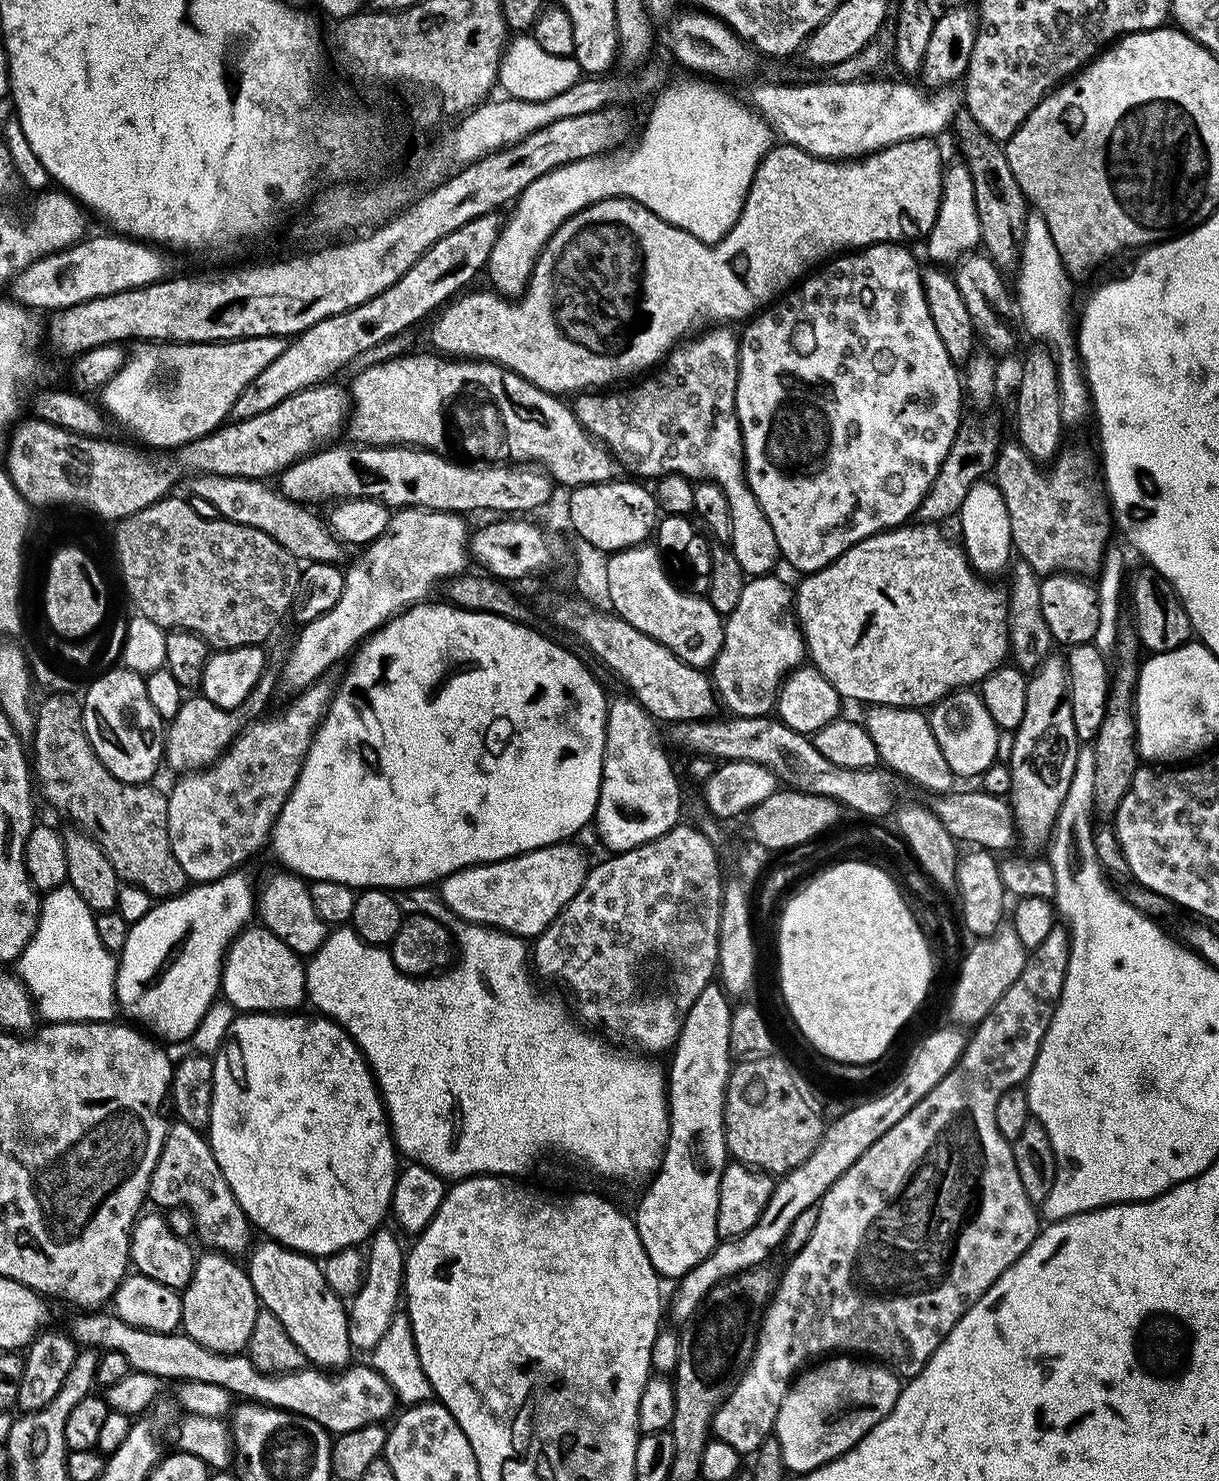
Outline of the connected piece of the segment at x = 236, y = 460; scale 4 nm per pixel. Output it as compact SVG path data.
M325 382L311 386L270 410L254 417L234 420L220 426L204 437L182 445L175 453L176 464L189 474L239 476L263 481L266 476L279 474L303 458L319 449L343 425L348 408L347 391L336 384Z

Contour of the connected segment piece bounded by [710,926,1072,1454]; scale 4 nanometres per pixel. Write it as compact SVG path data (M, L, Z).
M1057 926L1050 930L1050 934L1046 934L1043 942L1038 942L1038 946L1031 948L1026 958L1026 966L1022 966L1022 974L1014 978L1010 990L1006 990L1006 994L998 998L986 1018L982 1018L980 1023L975 1025L973 1032L976 1033L967 1037L964 1053L950 1070L950 1074L946 1074L946 1078L942 1078L942 1082L938 1082L938 1086L934 1086L934 1090L930 1090L930 1094L926 1094L926 1098L922 1098L922 1102L918 1102L918 1106L914 1106L914 1110L910 1110L910 1114L906 1114L902 1122L890 1126L890 1130L886 1130L886 1134L882 1134L882 1138L878 1138L878 1142L874 1142L874 1146L870 1146L870 1150L866 1150L866 1154L862 1154L862 1158L858 1158L858 1162L854 1162L854 1166L850 1166L850 1170L846 1170L846 1174L842 1174L842 1178L838 1178L834 1186L830 1186L830 1190L826 1190L815 1209L816 1225L813 1226L808 1241L801 1246L800 1253L789 1262L784 1273L779 1273L776 1290L768 1301L768 1307L764 1309L763 1320L760 1321L760 1334L756 1337L756 1349L751 1364L740 1376L736 1387L712 1414L710 1432L715 1439L726 1442L726 1446L734 1446L734 1450L741 1454L755 1453L756 1448L773 1435L782 1398L791 1388L798 1373L809 1362L829 1354L859 1354L891 1368L901 1378L917 1376L934 1354L934 1350L942 1346L946 1334L950 1334L950 1330L958 1326L962 1314L966 1314L966 1310L970 1310L970 1306L974 1306L974 1302L978 1302L978 1298L982 1298L982 1294L986 1294L986 1290L990 1290L990 1286L994 1286L994 1282L998 1282L998 1278L1002 1278L1002 1274L1006 1274L1006 1270L1010 1270L1010 1266L1014 1266L1014 1262L1018 1262L1018 1258L1022 1258L1022 1254L1026 1254L1029 1246L1036 1241L1042 1231L1042 1216L1037 1205L1033 1204L1026 1194L1022 1178L1018 1178L1018 1166L1014 1166L1011 1143L1002 1138L1002 1134L998 1134L998 1122L994 1122L994 1106L998 1106L998 1098L1002 1098L1006 1090L1023 1085L1032 1072L1040 1053L1042 1038L1046 1038L1046 1030L1054 1018L1054 1010L1058 1006L1062 986L1066 982L1071 945L1069 929Z

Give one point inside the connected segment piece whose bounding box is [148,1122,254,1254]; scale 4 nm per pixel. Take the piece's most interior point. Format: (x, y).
(187, 1175)

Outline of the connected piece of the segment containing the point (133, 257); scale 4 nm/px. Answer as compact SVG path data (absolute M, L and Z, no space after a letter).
M122 234L87 237L53 255L40 257L12 280L10 296L30 310L60 311L96 297L155 284L165 277L166 260L157 247Z

